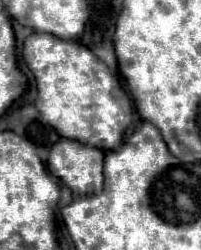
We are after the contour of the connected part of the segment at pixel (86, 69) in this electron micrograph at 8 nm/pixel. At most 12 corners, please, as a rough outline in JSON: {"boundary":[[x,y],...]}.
{"boundary":[[25,39],[37,109],[67,139],[121,147],[131,101],[81,43]]}

